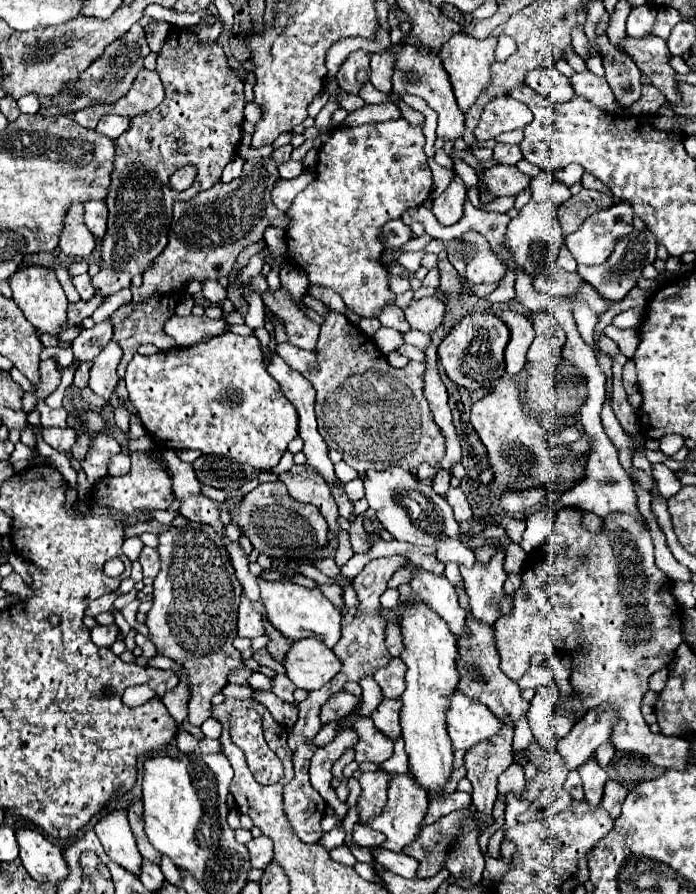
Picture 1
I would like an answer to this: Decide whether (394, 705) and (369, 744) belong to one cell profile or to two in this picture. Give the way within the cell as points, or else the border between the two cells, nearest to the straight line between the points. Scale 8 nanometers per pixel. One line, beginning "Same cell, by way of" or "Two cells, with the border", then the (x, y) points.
Two cells, with the border (370, 717), (373, 720), (373, 726), (387, 736), (387, 738), (393, 740), (394, 743)

